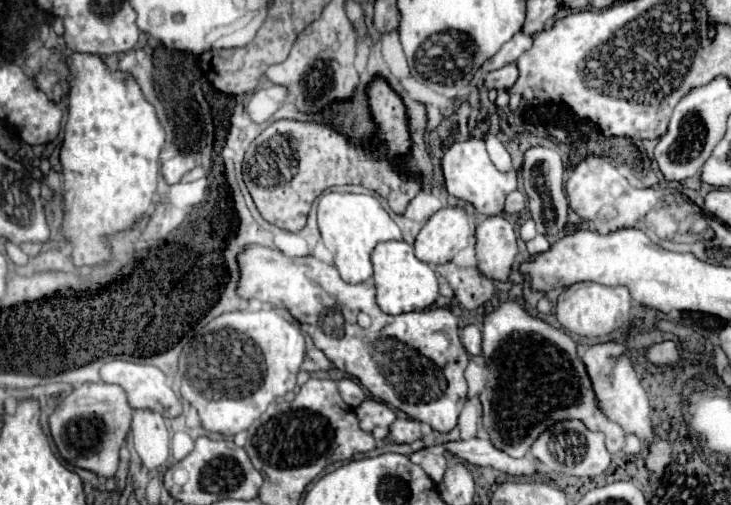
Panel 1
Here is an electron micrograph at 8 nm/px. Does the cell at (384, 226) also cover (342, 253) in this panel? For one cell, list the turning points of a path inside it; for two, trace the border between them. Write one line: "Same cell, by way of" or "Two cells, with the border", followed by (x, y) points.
Same cell, by way of (368, 236), (357, 238)

